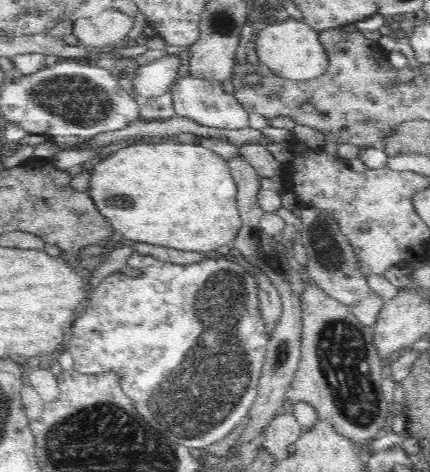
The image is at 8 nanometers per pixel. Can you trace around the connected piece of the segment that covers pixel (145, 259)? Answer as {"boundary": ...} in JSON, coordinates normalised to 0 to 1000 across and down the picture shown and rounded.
{"boundary":[[[316,536],[298,547],[293,561],[326,572],[323,585],[295,585],[281,576],[247,585],[219,612],[219,619],[212,619],[214,627],[209,627],[209,640],[205,640],[195,665],[181,678],[172,678],[177,686],[160,695],[167,703],[158,703],[158,742],[170,758],[170,780],[186,792],[270,790],[284,805],[281,818],[288,835],[312,852],[321,877],[335,881],[335,890],[349,903],[358,903],[358,911],[367,919],[377,919],[381,928],[412,936],[437,951],[481,949],[488,941],[500,941],[530,924],[549,903],[563,898],[598,841],[598,818],[628,716],[628,710],[616,701],[619,693],[602,650],[600,600],[595,600],[591,583],[584,583],[558,559],[537,553],[533,544],[481,547],[451,559],[416,561],[367,551],[360,542],[335,542]]]}

